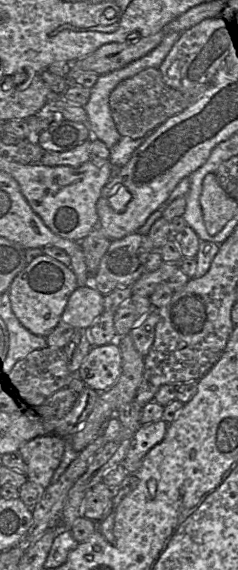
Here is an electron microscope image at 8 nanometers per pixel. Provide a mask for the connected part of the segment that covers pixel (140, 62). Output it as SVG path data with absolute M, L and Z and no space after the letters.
M174 32L166 34L162 42L144 57L131 62L122 69L98 76L95 85L91 88L89 101L86 103L86 112L89 119L88 123L93 138L103 141L110 149L120 140L122 136L116 128L109 104L111 92L121 81L133 77L147 68L158 68L179 39L181 33L182 32Z

